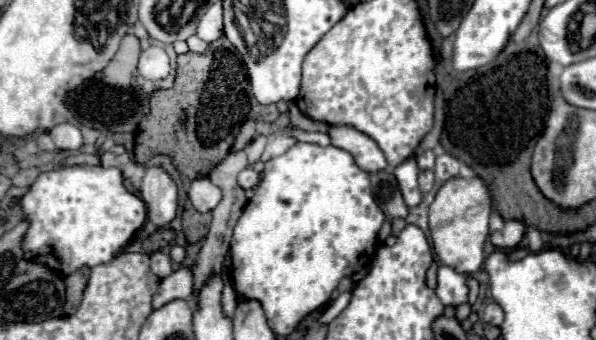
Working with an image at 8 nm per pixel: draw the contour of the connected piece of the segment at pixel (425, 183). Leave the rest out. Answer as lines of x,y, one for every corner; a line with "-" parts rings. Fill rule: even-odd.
422,170
418,174
418,184
420,184
422,192
430,192
432,186
434,186
434,172
432,170

